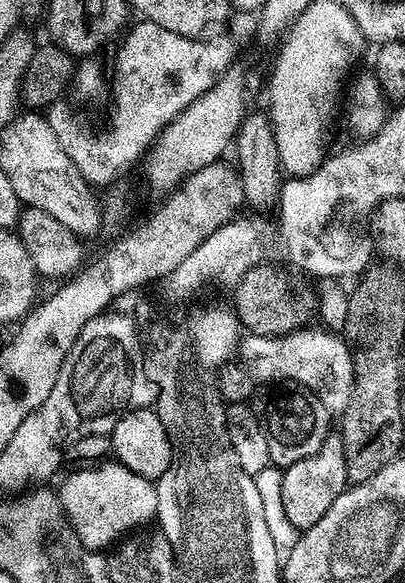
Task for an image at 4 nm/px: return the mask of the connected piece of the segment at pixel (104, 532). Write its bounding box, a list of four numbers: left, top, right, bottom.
[60,460,158,550]

